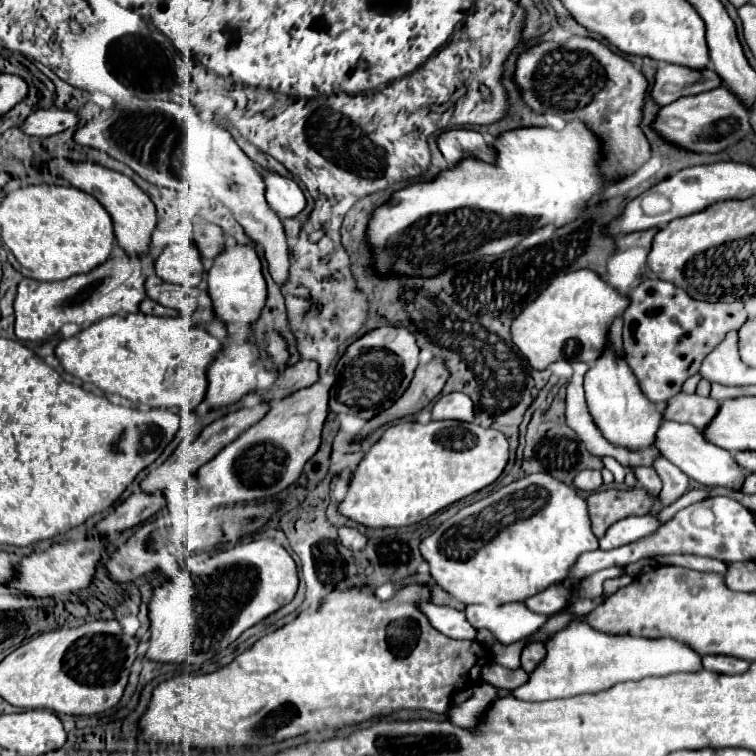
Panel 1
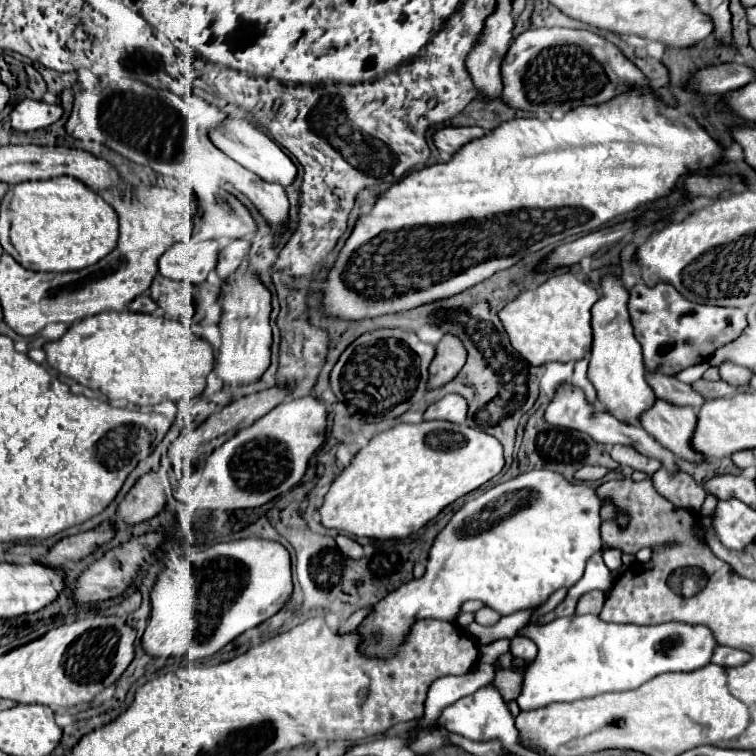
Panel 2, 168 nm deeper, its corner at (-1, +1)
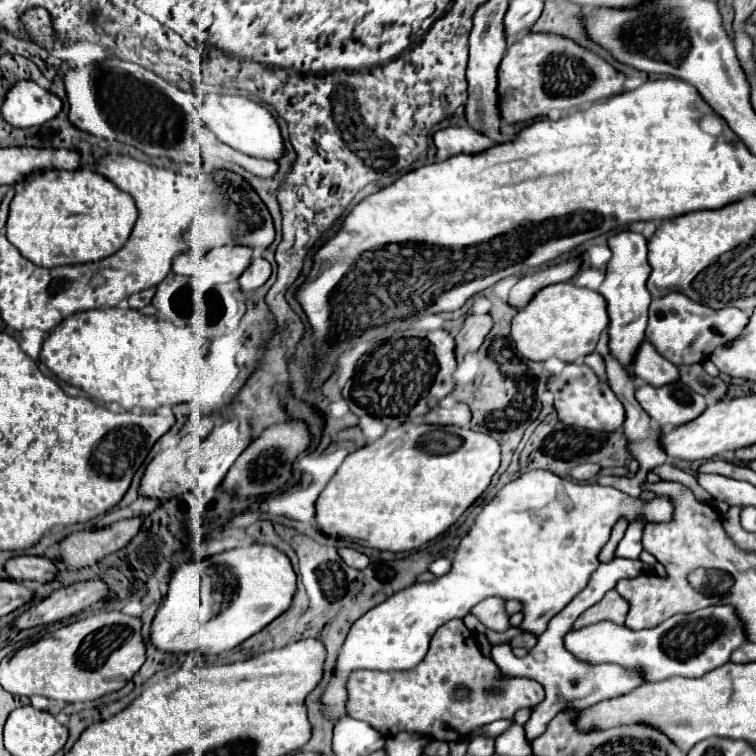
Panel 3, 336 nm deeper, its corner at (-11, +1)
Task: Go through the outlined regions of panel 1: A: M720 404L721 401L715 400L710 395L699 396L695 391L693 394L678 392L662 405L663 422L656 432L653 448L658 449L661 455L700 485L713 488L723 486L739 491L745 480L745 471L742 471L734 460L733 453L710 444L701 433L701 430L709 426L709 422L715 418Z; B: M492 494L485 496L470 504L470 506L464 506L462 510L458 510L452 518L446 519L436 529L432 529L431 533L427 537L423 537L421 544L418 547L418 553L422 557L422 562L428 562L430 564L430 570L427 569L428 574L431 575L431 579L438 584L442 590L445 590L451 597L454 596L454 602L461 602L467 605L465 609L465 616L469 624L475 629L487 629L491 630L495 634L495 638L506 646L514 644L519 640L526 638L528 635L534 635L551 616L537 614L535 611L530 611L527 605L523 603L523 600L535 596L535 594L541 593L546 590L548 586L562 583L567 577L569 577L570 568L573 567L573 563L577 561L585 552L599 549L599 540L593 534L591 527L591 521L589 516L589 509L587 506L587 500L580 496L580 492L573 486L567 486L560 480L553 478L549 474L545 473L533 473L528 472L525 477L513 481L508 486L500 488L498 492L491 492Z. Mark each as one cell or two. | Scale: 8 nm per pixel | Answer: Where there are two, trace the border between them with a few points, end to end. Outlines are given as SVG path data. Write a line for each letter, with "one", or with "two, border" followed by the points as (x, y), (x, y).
A: two, border (663, 420), (672, 419), (688, 422), (700, 431)
B: two, border (522, 602), (510, 601), (500, 604), (472, 603), (467, 605)

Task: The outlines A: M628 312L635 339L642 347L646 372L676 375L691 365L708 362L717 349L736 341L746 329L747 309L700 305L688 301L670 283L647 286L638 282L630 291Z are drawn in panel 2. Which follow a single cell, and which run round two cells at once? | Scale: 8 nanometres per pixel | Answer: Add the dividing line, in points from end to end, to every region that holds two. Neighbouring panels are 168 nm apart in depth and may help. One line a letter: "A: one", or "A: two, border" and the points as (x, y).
A: one

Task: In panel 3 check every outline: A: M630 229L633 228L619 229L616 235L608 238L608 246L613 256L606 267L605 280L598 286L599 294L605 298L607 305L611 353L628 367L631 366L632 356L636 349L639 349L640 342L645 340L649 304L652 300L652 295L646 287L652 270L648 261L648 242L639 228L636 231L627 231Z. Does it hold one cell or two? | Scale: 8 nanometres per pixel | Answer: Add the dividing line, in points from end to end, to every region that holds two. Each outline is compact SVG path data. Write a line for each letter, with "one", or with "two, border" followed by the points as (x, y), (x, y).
A: one

